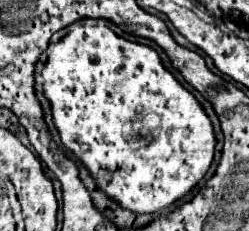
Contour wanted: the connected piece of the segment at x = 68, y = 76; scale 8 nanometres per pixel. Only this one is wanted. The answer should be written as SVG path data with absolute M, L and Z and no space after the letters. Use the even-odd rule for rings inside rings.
M86 19L86 21L76 21L70 23L68 27L64 27L62 37L56 41L50 41L48 49L48 59L44 63L42 73L36 73L36 85L42 85L46 99L50 101L52 107L52 121L54 127L62 139L62 145L66 149L70 149L88 169L90 177L96 181L98 189L102 193L108 195L108 199L112 199L114 203L118 203L122 209L134 213L134 215L162 215L164 209L168 209L172 203L176 203L178 199L182 199L186 193L192 191L194 185L198 185L202 181L202 177L208 173L212 161L214 161L214 153L216 153L216 133L214 133L214 125L210 121L210 117L206 115L202 103L188 91L184 89L184 85L164 67L160 55L156 53L156 49L152 49L150 45L144 43L136 43L136 41L128 41L124 37L118 37L104 21L98 19Z

